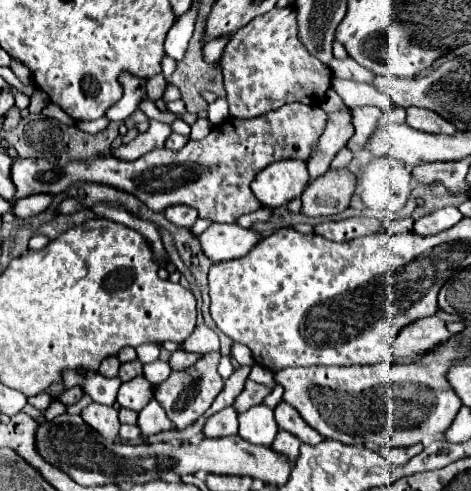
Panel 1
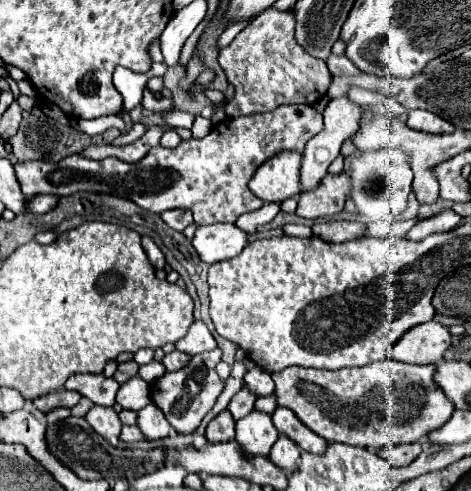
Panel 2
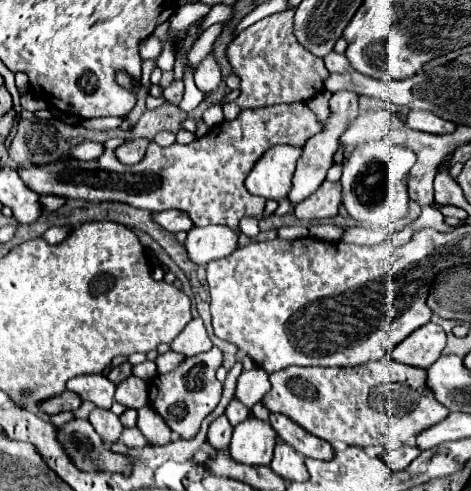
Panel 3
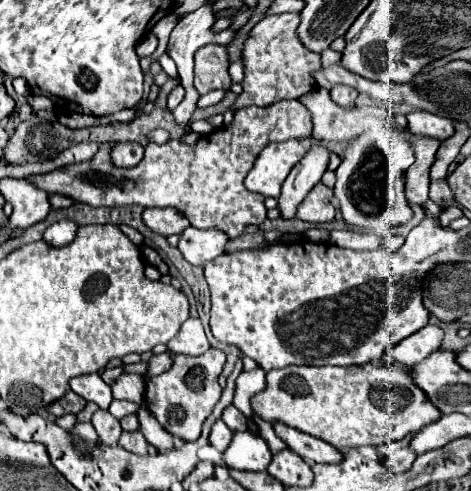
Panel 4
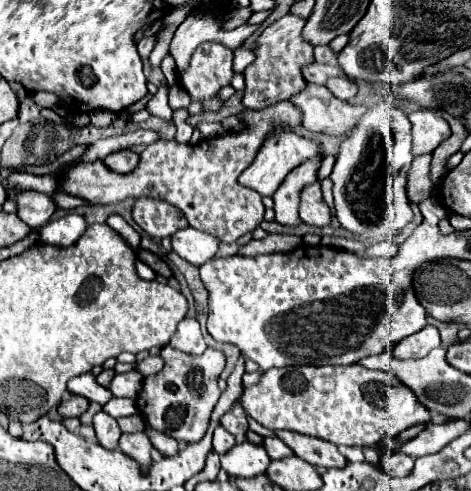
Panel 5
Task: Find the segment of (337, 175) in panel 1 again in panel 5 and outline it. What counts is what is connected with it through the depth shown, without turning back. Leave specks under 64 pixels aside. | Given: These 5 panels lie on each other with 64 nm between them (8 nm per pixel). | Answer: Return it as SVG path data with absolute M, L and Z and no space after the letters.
M308 184L300 192L300 218L304 224L312 226L328 226L330 224L330 208L322 202L320 184Z

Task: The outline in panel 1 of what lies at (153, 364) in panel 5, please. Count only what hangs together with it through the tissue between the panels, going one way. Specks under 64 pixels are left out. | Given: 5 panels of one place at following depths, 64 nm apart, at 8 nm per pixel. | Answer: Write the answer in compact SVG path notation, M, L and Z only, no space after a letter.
M176 350L172 352L168 364L172 370L184 370L184 368L190 368L194 364L194 360L200 358L200 354L192 354L192 352L184 352L184 350Z

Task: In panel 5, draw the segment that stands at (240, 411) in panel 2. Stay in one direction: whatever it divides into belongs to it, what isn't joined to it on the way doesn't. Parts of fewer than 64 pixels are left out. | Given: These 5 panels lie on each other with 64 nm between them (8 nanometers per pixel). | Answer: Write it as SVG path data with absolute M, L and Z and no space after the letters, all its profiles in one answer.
M228 412L228 414L224 414L222 416L222 422L220 422L232 436L236 436L238 440L242 440L244 436L246 436L246 432L248 432L248 420L246 420L246 416L234 416L232 412Z

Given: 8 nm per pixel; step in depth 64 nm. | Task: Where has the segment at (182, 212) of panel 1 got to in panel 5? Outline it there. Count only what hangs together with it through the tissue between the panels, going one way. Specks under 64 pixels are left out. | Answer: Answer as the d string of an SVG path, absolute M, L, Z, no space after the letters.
M148 196L134 200L132 220L152 238L160 240L172 236L172 232L188 228L188 220L176 206L168 204L166 200L154 200Z

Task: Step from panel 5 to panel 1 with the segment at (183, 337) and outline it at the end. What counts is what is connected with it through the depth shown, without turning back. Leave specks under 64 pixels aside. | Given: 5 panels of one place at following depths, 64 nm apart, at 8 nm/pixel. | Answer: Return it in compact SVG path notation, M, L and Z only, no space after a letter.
M198 324L194 332L180 344L182 350L186 352L196 352L196 354L206 354L212 350L218 350L218 336L214 330L210 330L206 324Z

